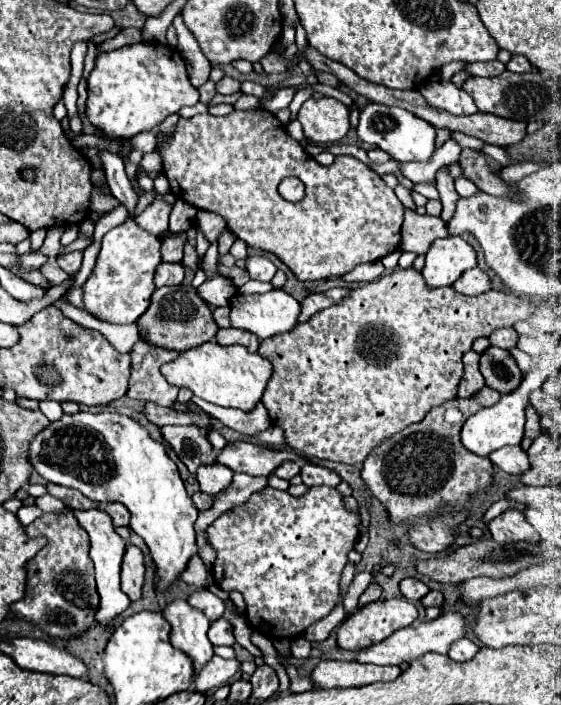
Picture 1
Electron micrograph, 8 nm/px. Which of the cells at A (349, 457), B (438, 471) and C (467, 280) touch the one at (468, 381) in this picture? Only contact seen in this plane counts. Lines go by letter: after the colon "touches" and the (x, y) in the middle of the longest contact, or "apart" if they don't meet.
A: touches (462, 371)
B: touches (472, 395)
C: apart

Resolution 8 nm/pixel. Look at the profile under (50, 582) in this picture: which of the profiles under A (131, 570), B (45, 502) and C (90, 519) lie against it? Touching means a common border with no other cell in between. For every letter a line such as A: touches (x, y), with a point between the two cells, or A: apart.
A: apart
B: touches (56, 513)
C: touches (91, 561)

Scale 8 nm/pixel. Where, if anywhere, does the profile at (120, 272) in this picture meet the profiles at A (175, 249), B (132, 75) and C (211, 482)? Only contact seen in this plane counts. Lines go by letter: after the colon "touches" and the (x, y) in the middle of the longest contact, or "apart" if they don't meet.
A: touches (160, 249)
B: apart
C: apart

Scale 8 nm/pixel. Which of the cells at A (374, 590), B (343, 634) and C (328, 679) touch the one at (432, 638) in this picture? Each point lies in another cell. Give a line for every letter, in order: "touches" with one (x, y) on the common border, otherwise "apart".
A: apart
B: touches (389, 636)
C: touches (375, 663)

